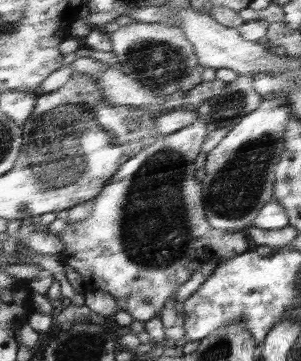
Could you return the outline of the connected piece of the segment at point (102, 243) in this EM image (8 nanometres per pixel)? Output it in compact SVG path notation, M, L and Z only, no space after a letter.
M200 118L173 134L161 136L157 144L151 144L145 152L139 152L133 160L129 159L129 164L125 164L125 168L111 178L113 182L108 182L96 196L88 218L67 223L56 235L65 244L66 265L83 278L84 291L101 291L115 296L115 299L125 298L127 306L123 311L139 322L147 323L160 317L169 296L181 288L202 264L219 264L254 248L242 231L213 228L207 219L204 200L201 200L204 198L201 186L185 186L187 180L195 178L195 168L185 168L197 158L199 148L207 142L207 126L207 121Z

